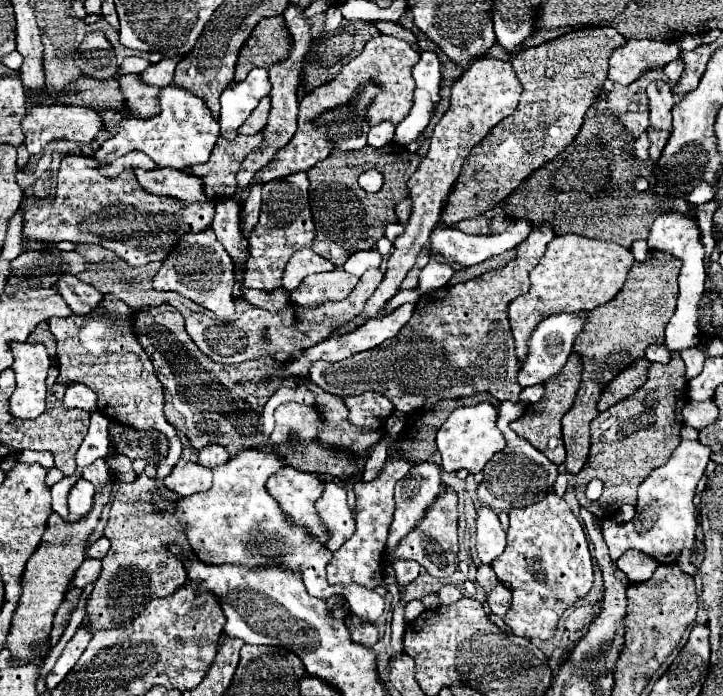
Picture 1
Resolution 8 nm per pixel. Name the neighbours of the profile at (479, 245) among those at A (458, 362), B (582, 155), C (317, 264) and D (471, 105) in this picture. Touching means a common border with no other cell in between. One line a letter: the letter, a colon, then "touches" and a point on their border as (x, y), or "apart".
A: touches (525, 238)
B: touches (523, 219)
C: apart
D: touches (429, 233)

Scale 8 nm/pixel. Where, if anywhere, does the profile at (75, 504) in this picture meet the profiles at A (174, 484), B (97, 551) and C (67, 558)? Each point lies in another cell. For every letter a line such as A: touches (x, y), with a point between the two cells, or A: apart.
A: apart
B: apart
C: touches (89, 510)

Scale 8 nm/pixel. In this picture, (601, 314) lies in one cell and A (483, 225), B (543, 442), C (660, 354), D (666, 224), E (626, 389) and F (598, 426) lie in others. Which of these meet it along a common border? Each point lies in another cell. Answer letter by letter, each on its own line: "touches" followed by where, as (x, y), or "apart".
A: apart
B: touches (571, 406)
C: touches (652, 345)
D: touches (677, 283)
E: touches (614, 379)
F: touches (590, 443)

